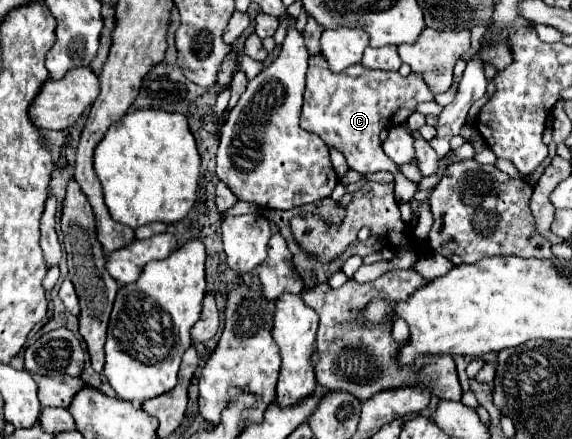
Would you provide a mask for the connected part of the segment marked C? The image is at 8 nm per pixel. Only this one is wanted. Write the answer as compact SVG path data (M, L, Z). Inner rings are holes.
M312 55L306 73L306 91L300 127L318 135L328 147L344 153L350 169L366 175L376 171L390 171L395 178L395 197L398 202L408 202L416 193L417 185L399 172L396 163L380 151L380 131L406 123L416 111L418 103L434 101L434 93L420 75L410 73L402 77L398 71L368 69L362 63L332 73L322 55Z

